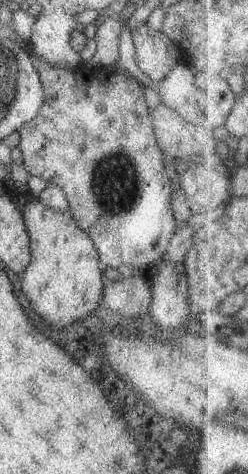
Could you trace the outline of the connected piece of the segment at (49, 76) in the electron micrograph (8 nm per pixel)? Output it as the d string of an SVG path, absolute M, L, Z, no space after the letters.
M33 58L33 63L43 87L44 101L39 107L39 112L37 112L35 118L23 124L18 130L20 136L18 148L22 154L24 169L29 175L35 175L47 183L56 184L64 192L66 201L68 202L68 211L72 219L94 242L101 264L105 264L104 266L113 266L113 268L117 268L121 264L130 264L136 271L145 271L151 266L159 264L163 256L166 256L167 245L175 228L170 205L172 184L169 182L168 176L163 172L162 152L156 143L152 120L150 114L147 113L147 106L143 97L143 90L145 88L126 70L119 68L119 66L102 70L86 70L84 67L67 70L60 69L58 66L53 66L37 58Z

